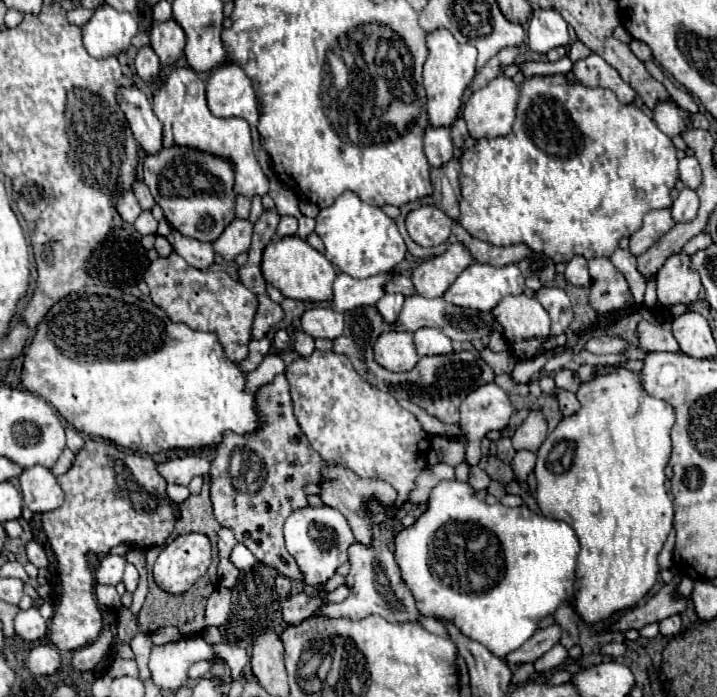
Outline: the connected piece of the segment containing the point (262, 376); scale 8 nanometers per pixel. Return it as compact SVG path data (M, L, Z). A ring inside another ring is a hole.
M266 355L264 361L258 365L258 369L254 369L248 375L248 389L260 389L264 383L270 383L278 373L284 373L284 361L278 355Z

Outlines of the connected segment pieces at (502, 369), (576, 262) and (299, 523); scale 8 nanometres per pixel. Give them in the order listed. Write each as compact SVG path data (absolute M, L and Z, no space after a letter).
M484 347L480 351L480 359L486 361L488 365L492 365L492 369L494 369L496 375L510 373L514 369L514 365L516 365L516 359L512 357L510 351L506 351L506 353L494 353L490 347Z
M576 255L564 271L564 277L574 287L588 287L590 285L590 273L588 273L588 261L582 255Z
M306 507L294 511L284 523L284 539L288 553L296 559L302 571L304 593L308 597L318 597L322 605L326 605L326 597L330 591L324 589L324 583L336 573L336 569L348 561L348 547L356 543L352 529L344 515L332 507Z

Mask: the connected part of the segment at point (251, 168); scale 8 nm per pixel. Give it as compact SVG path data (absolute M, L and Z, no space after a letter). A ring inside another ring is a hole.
M176 69L174 73L166 75L164 81L154 91L154 113L164 125L164 147L170 145L186 145L204 149L208 153L216 153L220 157L228 157L234 163L236 171L236 193L254 197L268 193L268 177L260 169L254 151L252 151L252 137L250 125L240 117L216 117L208 109L206 103L206 83L190 69Z

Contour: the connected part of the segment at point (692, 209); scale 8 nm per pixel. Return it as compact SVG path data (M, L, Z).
M682 189L678 199L672 203L672 217L676 223L680 221L692 221L698 211L698 195L692 189Z

